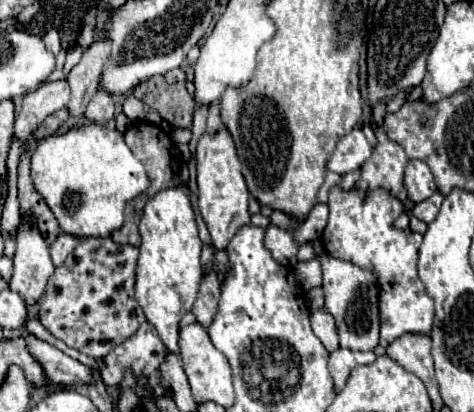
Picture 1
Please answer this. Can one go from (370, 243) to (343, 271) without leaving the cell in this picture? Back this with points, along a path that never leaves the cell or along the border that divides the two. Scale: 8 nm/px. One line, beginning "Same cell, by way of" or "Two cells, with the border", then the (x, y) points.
Two cells, with the border (325, 253), (338, 258), (338, 260), (351, 262), (360, 268), (371, 270), (375, 274), (379, 290), (379, 343)

